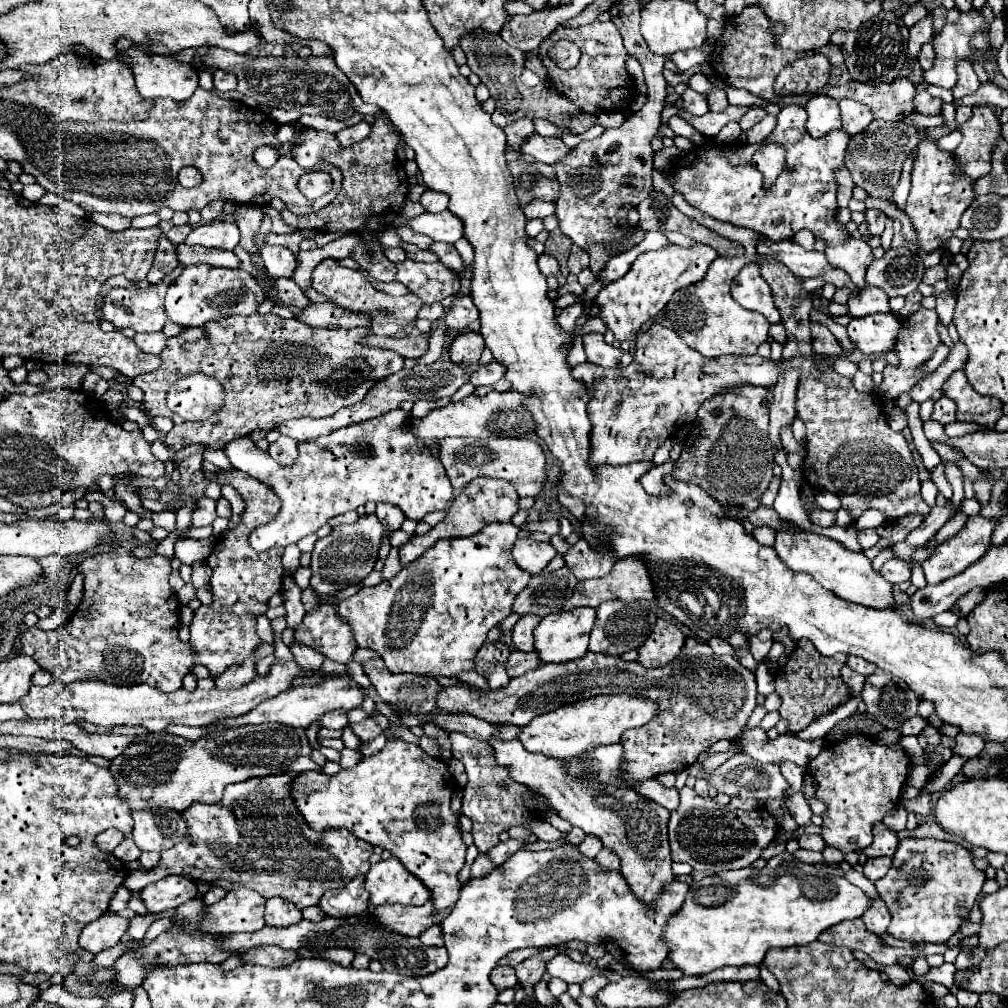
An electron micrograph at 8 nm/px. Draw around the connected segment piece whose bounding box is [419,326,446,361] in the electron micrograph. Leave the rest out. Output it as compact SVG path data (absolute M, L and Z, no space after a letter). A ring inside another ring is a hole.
M441 326L433 331L433 334L431 334L430 337L429 349L427 349L427 353L425 353L419 361L437 361L437 359L443 355L445 330L446 327Z

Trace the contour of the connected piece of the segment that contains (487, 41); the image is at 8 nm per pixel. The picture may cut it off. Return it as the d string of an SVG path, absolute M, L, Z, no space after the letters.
M473 31L471 35L461 37L461 45L459 45L465 55L467 55L467 65L469 69L479 75L481 83L485 83L491 91L491 97L497 101L497 109L491 115L493 123L499 129L505 129L509 123L521 119L521 117L529 117L535 115L539 111L543 111L543 117L559 127L569 127L575 133L585 133L587 129L591 129L597 123L595 115L577 111L573 107L573 103L569 103L569 99L565 99L563 95L557 95L553 91L553 86L548 82L542 83L536 87L525 87L521 83L521 71L523 71L523 63L525 63L525 53L521 49L509 47L499 35L495 33L485 33L485 31Z

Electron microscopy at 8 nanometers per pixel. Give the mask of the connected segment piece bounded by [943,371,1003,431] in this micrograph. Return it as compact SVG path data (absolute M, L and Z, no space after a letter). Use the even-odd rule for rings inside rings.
M963 371L951 373L951 377L943 385L943 391L947 391L947 397L951 397L957 403L959 421L977 423L987 431L995 431L995 425L1003 415L999 401L993 397L977 395L977 391L973 391Z

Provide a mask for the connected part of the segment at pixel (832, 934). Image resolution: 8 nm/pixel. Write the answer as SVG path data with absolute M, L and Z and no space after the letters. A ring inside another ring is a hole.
M851 919L851 921L837 923L829 929L825 929L819 935L819 941L831 943L831 945L843 945L849 949L861 949L879 965L893 965L897 961L897 957L908 956L915 960L924 956L913 948L905 949L883 945L883 941L877 935L873 935L861 919Z

